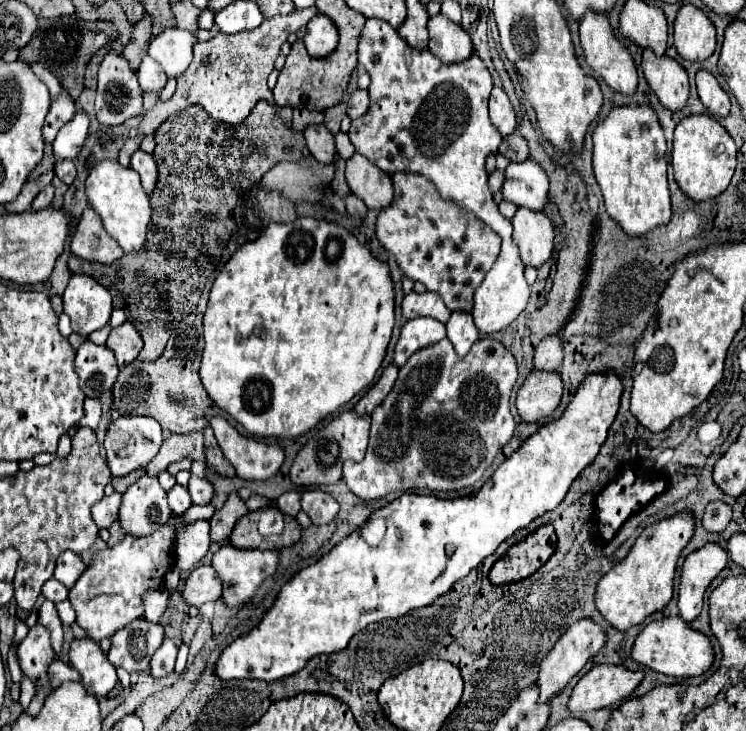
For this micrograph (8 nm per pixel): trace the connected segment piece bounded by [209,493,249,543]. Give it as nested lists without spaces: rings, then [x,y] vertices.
[[[231,493],[229,499],[225,501],[225,505],[221,509],[215,511],[215,515],[211,517],[211,541],[215,543],[223,543],[225,539],[229,539],[235,523],[249,513],[245,501],[241,501],[241,497],[237,493]]]

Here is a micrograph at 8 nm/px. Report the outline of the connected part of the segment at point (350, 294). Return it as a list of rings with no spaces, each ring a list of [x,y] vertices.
[[[299,217],[291,223],[271,223],[261,237],[257,237],[255,241],[243,243],[231,255],[231,259],[225,263],[225,267],[219,271],[219,275],[213,281],[207,311],[203,317],[205,349],[203,349],[199,375],[201,375],[203,387],[207,389],[215,405],[225,409],[249,433],[255,433],[259,437],[299,437],[307,433],[311,427],[315,427],[329,413],[349,403],[363,387],[367,387],[373,381],[377,369],[383,363],[383,357],[393,333],[393,325],[395,325],[395,291],[393,291],[393,279],[389,273],[389,267],[387,263],[375,259],[371,249],[367,245],[361,245],[351,231],[347,231],[337,223],[331,223],[325,219],[313,219],[313,217]]]

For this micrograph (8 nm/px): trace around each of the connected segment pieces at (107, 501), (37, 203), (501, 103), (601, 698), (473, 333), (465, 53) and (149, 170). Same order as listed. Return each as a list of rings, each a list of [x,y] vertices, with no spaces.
[[[113,493],[109,497],[103,497],[97,505],[93,505],[93,519],[97,523],[99,529],[109,529],[113,525],[113,521],[119,515],[119,505],[121,505],[121,495]]]
[[[47,185],[37,197],[35,197],[35,201],[33,201],[33,209],[45,209],[45,207],[49,207],[51,205],[51,201],[53,201],[53,193],[55,193],[55,187],[53,185]]]
[[[493,87],[491,97],[489,97],[489,117],[493,125],[501,131],[503,137],[515,131],[517,127],[517,115],[515,109],[507,97],[507,93],[501,87]]]
[[[595,665],[573,687],[567,707],[571,713],[611,707],[627,699],[641,681],[641,671],[629,671],[621,665]]]
[[[453,311],[449,321],[447,321],[447,337],[451,339],[451,343],[455,345],[457,355],[465,357],[471,349],[471,345],[481,337],[473,317],[469,315],[469,311]]]
[[[445,15],[429,17],[429,51],[445,63],[459,63],[473,53],[471,37],[461,25],[445,19]]]
[[[137,149],[131,157],[131,167],[139,173],[141,185],[147,191],[147,195],[151,195],[151,191],[155,189],[155,183],[157,183],[157,165],[155,165],[153,155]]]

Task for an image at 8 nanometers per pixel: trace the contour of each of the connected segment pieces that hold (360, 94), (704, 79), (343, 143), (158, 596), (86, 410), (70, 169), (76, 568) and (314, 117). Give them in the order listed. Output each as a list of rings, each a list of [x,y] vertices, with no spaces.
[[[357,89],[355,93],[351,93],[349,103],[347,103],[347,115],[351,119],[357,119],[361,115],[365,115],[365,111],[369,109],[369,93]]]
[[[705,69],[697,71],[697,93],[711,115],[715,117],[729,115],[729,95],[721,89],[717,79]]]
[[[337,133],[335,135],[335,143],[337,143],[337,155],[339,157],[343,157],[343,159],[351,159],[351,155],[355,153],[355,147],[353,147],[353,143],[349,141],[349,137],[347,137],[347,133]]]
[[[163,587],[145,593],[145,599],[143,599],[145,613],[143,613],[143,617],[151,623],[159,623],[163,611],[167,609],[169,599],[171,599],[171,593],[167,593],[167,589],[163,589]]]
[[[87,397],[83,403],[83,417],[79,419],[79,423],[89,429],[95,429],[99,425],[99,419],[101,419],[101,401]]]
[[[61,161],[55,165],[55,175],[65,183],[65,185],[71,185],[73,179],[75,179],[75,165],[73,161]]]
[[[63,551],[61,559],[57,559],[55,579],[59,579],[67,587],[73,587],[73,583],[79,579],[83,571],[85,571],[85,563],[81,561],[81,557],[73,555],[73,551]]]
[[[293,109],[293,131],[303,131],[311,123],[323,123],[323,111],[309,111],[309,109]]]

